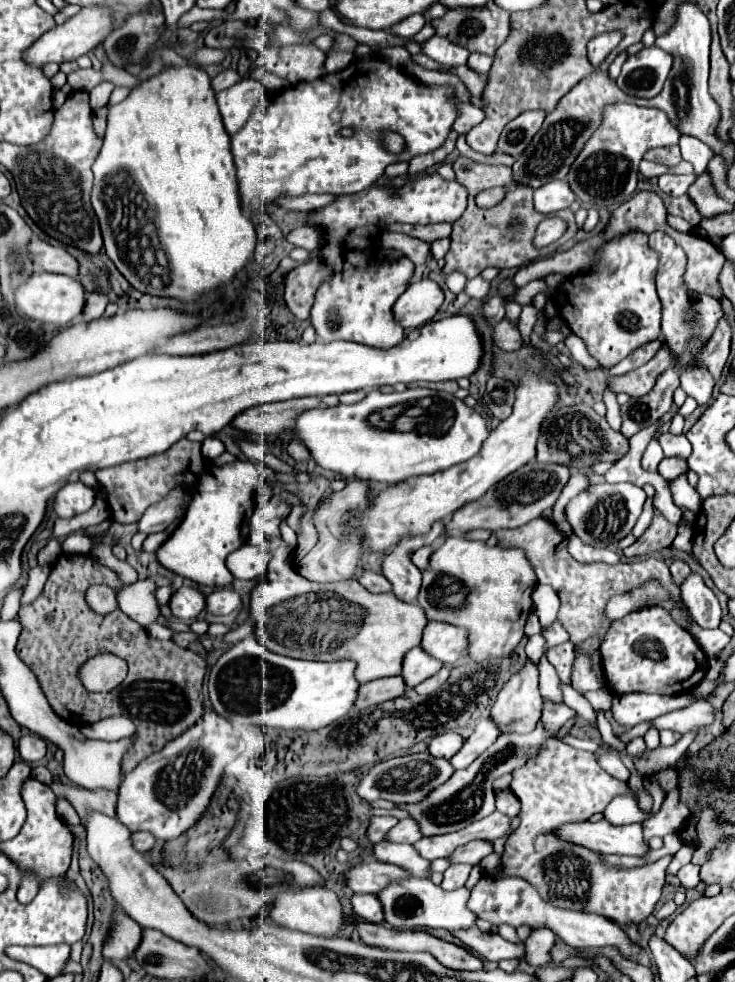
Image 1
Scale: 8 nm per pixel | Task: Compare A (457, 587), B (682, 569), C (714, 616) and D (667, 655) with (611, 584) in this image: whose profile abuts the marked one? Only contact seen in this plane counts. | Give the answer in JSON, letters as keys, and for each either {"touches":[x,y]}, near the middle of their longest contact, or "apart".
{"A":{"touches":[526,555]},"B":{"touches":[672,578]},"C":{"touches":[685,604]},"D":{"touches":[671,616]}}

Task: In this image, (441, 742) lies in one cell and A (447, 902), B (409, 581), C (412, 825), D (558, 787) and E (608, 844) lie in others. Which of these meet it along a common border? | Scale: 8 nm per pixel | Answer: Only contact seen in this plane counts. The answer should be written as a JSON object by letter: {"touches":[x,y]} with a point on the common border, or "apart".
{"A":"apart","B":"apart","C":"apart","D":"apart","E":"apart"}

